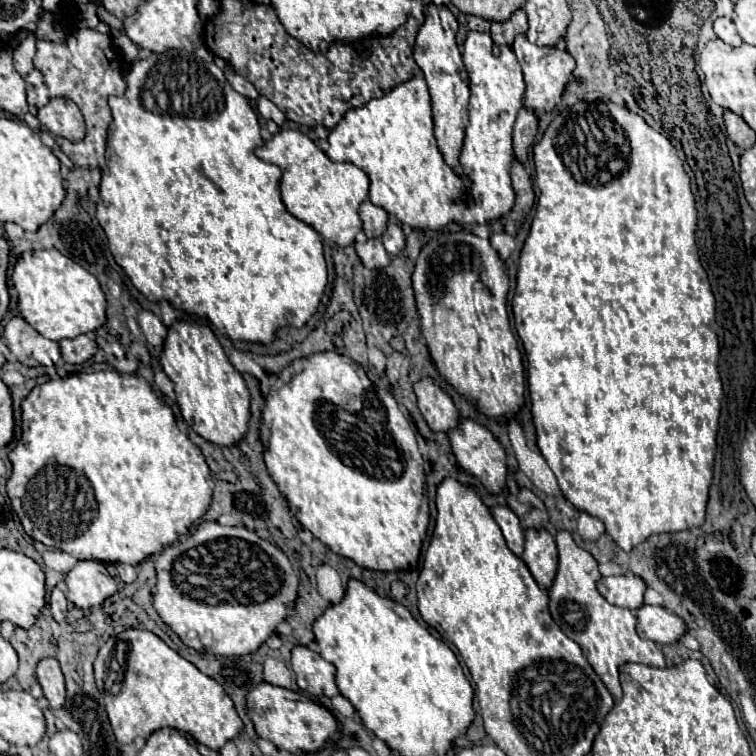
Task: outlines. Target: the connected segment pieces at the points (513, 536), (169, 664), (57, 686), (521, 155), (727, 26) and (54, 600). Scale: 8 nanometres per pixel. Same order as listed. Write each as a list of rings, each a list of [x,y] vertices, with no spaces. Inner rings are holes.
[[[496,505],[492,509],[492,515],[496,519],[496,523],[500,525],[502,533],[504,533],[504,539],[506,539],[506,545],[508,549],[514,553],[514,555],[522,555],[524,551],[524,531],[520,527],[520,521],[518,517],[506,507],[506,505]]]
[[[126,629],[112,635],[98,651],[94,675],[112,731],[120,743],[132,743],[136,737],[146,739],[156,729],[174,727],[192,735],[198,743],[220,751],[244,727],[222,685],[198,671],[152,631]]]
[[[42,659],[36,667],[38,683],[44,689],[44,697],[50,701],[50,709],[60,709],[66,701],[64,675],[56,659]]]
[[[522,107],[516,117],[514,125],[514,155],[520,163],[526,163],[528,159],[528,147],[532,145],[538,129],[538,117],[534,111]]]
[[[718,17],[714,21],[714,33],[728,45],[742,45],[742,39],[734,27],[734,21],[730,17]]]
[[[56,587],[52,591],[52,597],[50,597],[50,609],[52,609],[52,617],[56,621],[64,621],[66,617],[66,599],[62,597],[62,591]],[[60,595],[60,597],[58,597]]]

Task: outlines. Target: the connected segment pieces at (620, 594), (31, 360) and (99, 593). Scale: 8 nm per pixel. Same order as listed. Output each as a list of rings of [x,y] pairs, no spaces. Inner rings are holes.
[[[638,575],[602,577],[598,581],[598,591],[604,595],[608,603],[636,611],[644,603],[646,583]]]
[[[12,317],[4,327],[4,339],[12,355],[22,365],[38,367],[38,365],[56,365],[60,361],[60,347],[56,341],[42,337],[36,329],[32,329],[22,317]]]
[[[78,561],[66,575],[68,601],[80,609],[98,607],[118,591],[116,579],[106,571],[102,561]]]

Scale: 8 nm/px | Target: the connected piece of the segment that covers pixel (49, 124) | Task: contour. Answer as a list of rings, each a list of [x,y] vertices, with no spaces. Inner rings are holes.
[[[50,99],[50,103],[38,109],[38,121],[42,129],[56,137],[64,137],[72,143],[84,139],[84,117],[80,109],[68,99]]]

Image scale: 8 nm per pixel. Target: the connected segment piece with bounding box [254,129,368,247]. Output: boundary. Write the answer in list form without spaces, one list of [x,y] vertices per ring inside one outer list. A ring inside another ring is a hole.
[[[292,129],[276,133],[254,153],[258,159],[282,169],[280,195],[288,213],[340,247],[348,247],[356,241],[356,235],[362,231],[358,207],[368,197],[368,175],[360,167],[354,163],[332,163],[312,139]]]

